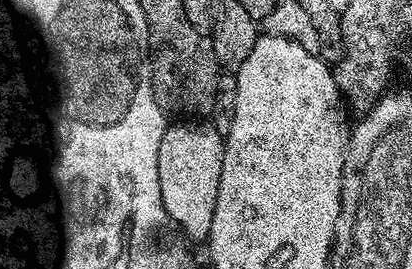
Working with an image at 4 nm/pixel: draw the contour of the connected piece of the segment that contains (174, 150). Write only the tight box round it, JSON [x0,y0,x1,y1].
[154,123,225,242]

